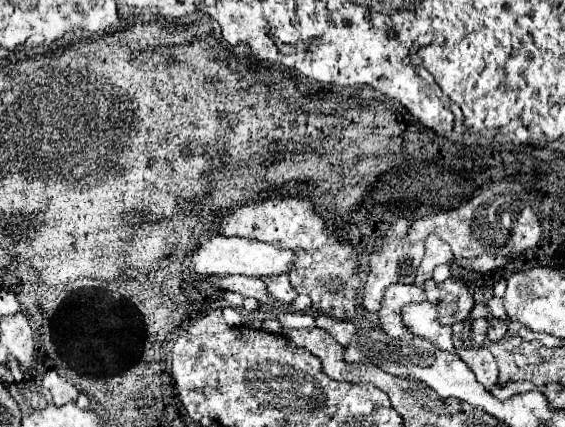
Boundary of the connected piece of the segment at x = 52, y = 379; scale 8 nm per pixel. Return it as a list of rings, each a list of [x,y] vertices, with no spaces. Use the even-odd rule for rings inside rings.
[[[48,372],[42,382],[44,382],[44,386],[50,390],[50,394],[52,394],[56,406],[64,406],[64,404],[68,404],[68,402],[76,402],[76,398],[78,398],[78,394],[80,394],[66,378],[62,378],[62,376],[56,374],[56,372]]]

